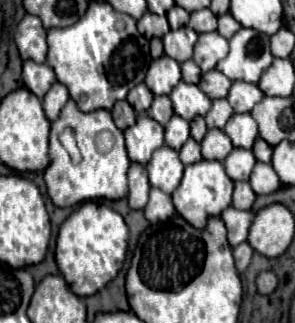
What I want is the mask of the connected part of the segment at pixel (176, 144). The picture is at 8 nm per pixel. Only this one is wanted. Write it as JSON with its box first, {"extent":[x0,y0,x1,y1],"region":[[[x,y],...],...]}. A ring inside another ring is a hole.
{"extent":[164,115,190,151],"region":[[[174,115],[166,123],[164,133],[166,133],[166,145],[172,147],[172,149],[176,149],[176,151],[180,151],[180,147],[184,145],[184,141],[188,141],[188,137],[190,137],[190,125],[180,115]]]}

